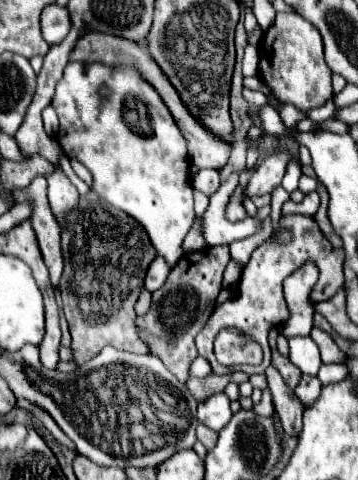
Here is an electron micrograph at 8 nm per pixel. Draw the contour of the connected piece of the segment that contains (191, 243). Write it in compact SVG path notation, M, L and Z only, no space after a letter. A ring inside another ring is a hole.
M195 220L191 232L185 236L183 240L183 250L185 252L195 252L195 250L203 250L207 248L207 242L203 238L203 230L201 230L201 220Z

